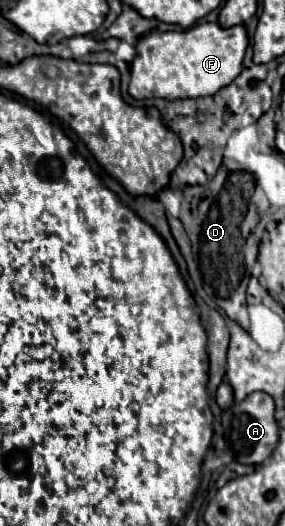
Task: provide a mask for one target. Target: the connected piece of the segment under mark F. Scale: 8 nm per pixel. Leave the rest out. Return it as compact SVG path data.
M198 23L186 31L150 31L136 43L130 95L134 99L208 97L230 85L242 71L248 37L244 25L222 29L218 23Z

